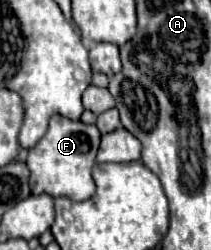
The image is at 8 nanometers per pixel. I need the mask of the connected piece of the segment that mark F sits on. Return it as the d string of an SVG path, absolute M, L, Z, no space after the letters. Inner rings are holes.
M53 115L49 121L49 131L43 139L29 149L27 167L31 171L29 187L33 195L47 193L51 197L69 197L73 201L85 201L95 193L95 181L91 169L95 165L95 155L99 149L99 129L95 125L85 125L81 121L71 121L61 115Z

